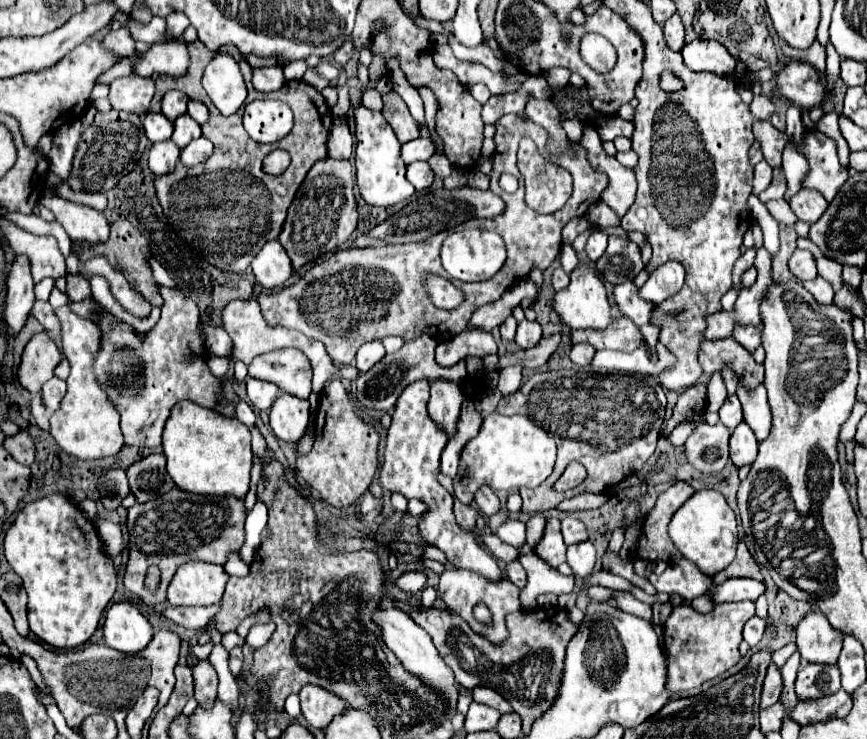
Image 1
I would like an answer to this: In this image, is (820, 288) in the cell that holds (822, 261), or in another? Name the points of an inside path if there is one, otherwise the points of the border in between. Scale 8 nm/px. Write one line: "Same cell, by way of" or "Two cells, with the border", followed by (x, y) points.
Two cells, with the border (818, 275), (829, 280), (829, 282), (831, 282), (832, 284), (832, 287), (835, 289), (835, 292)

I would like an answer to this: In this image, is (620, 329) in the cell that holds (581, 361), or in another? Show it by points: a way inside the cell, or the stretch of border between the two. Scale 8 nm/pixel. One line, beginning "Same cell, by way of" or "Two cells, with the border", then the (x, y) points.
Two cells, with the border (573, 344), (586, 342), (592, 345), (592, 347), (594, 347), (594, 349), (597, 350)

